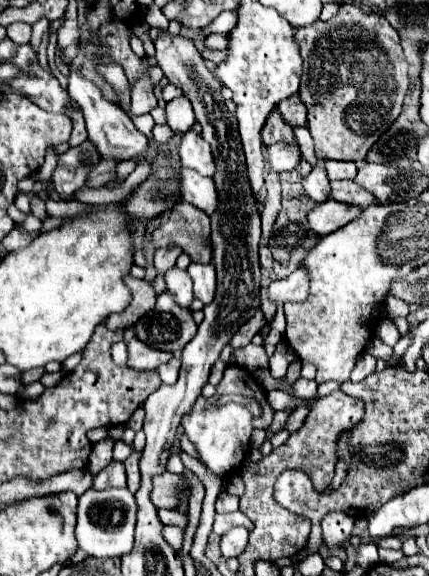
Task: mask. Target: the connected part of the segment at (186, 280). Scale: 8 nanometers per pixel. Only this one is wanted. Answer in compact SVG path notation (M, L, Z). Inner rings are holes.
M178 267L170 269L166 275L166 285L168 285L168 293L174 297L174 301L184 307L184 309L190 309L190 303L194 299L192 295L192 279L186 271L180 271Z

